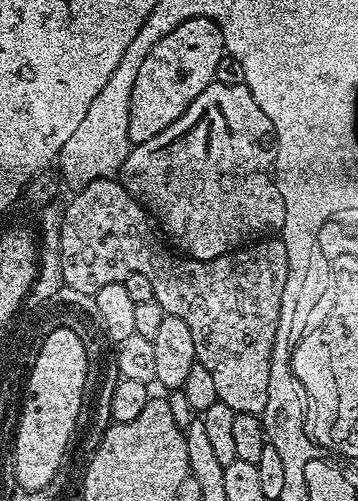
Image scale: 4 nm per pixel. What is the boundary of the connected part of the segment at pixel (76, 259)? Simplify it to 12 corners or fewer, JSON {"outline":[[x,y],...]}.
{"outline":[[117,179],[61,214],[64,288],[142,273],[233,413],[267,407],[287,247],[168,253]]}

